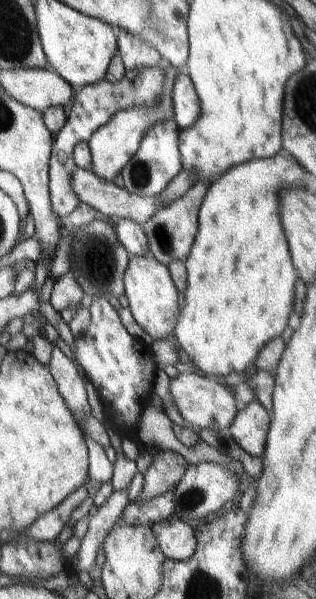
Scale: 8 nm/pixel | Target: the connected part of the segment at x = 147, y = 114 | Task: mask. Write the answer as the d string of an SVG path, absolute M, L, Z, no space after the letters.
M167 64L164 71L166 81L163 95L159 100L158 106L154 105L150 110L134 108L119 111L111 117L111 120L105 126L97 129L87 141L91 153L91 171L96 177L107 182L113 182L114 178L121 173L124 166L130 161L130 158L134 157L134 154L139 148L143 133L156 122L171 120L173 118L171 93L175 77L180 74L180 72L174 69L170 64Z

